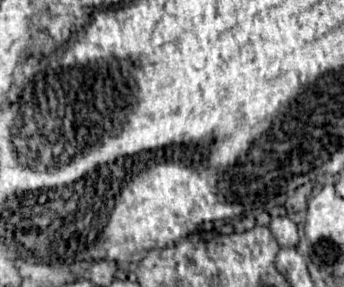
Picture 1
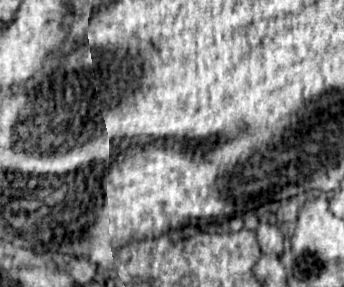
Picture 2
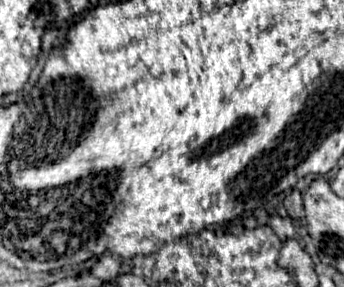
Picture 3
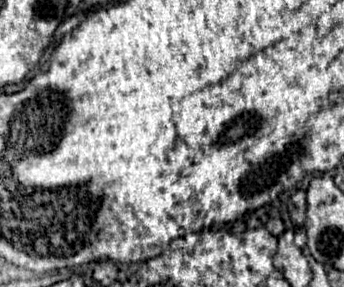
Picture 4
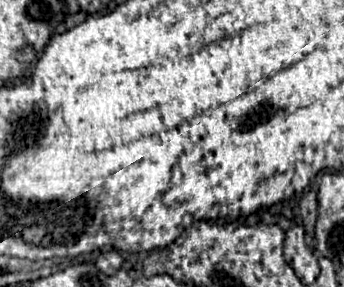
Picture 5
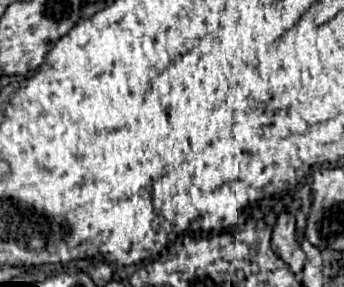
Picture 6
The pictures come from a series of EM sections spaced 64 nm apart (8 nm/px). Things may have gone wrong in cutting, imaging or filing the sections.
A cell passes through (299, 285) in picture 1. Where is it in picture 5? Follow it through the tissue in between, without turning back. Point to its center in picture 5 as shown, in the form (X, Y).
(297, 254)

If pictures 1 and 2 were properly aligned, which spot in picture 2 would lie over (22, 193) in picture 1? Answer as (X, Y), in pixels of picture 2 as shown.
(12, 174)

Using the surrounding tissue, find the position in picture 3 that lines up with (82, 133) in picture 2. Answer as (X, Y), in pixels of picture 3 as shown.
(80, 142)

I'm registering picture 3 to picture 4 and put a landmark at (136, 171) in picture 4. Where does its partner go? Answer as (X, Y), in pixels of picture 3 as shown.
(141, 169)

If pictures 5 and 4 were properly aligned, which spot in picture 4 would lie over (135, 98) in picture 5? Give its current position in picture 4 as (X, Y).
(146, 92)

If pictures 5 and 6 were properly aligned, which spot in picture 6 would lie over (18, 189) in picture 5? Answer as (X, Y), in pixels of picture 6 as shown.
(32, 190)

